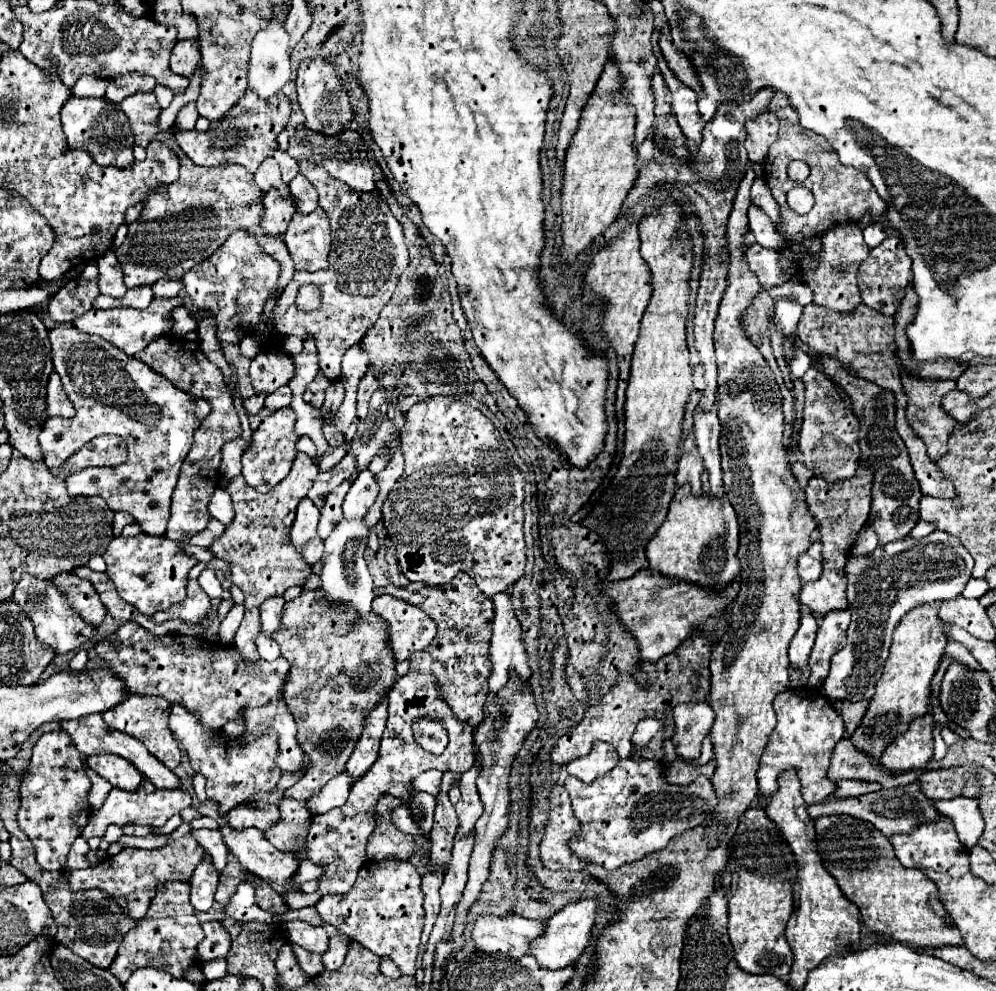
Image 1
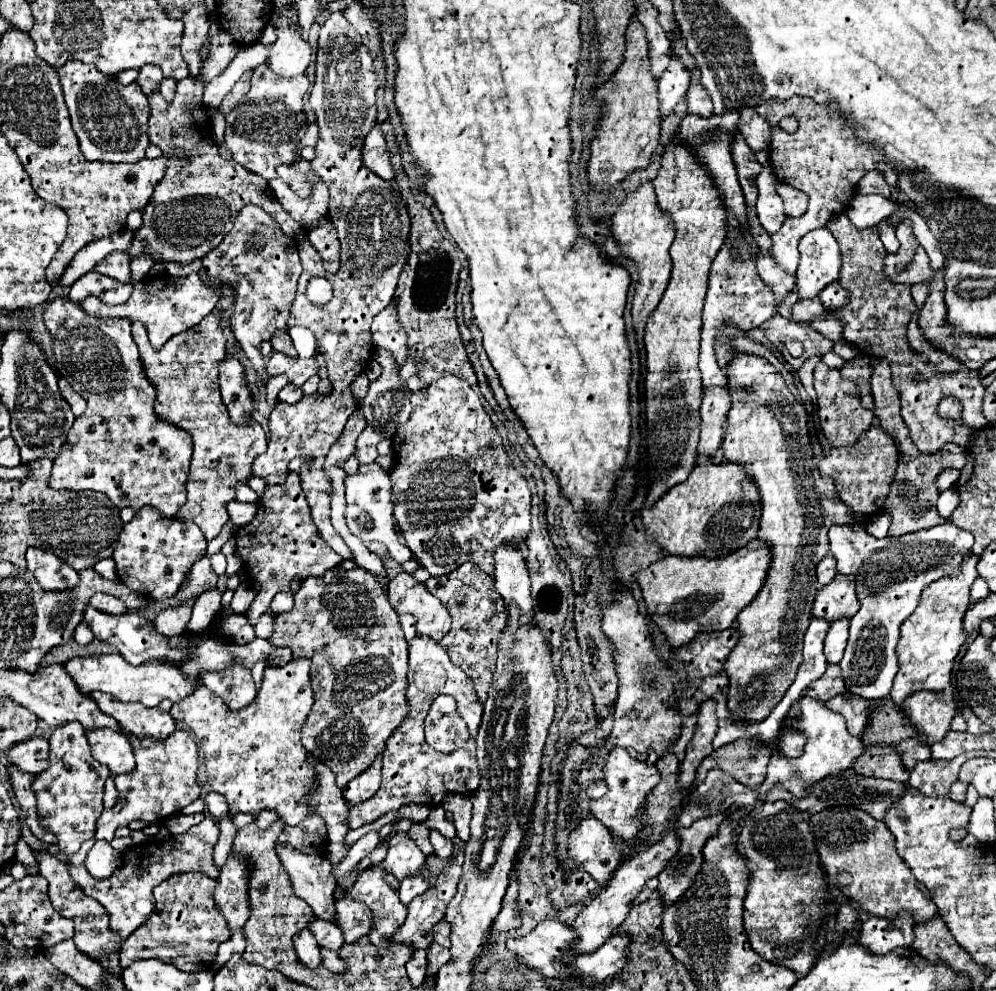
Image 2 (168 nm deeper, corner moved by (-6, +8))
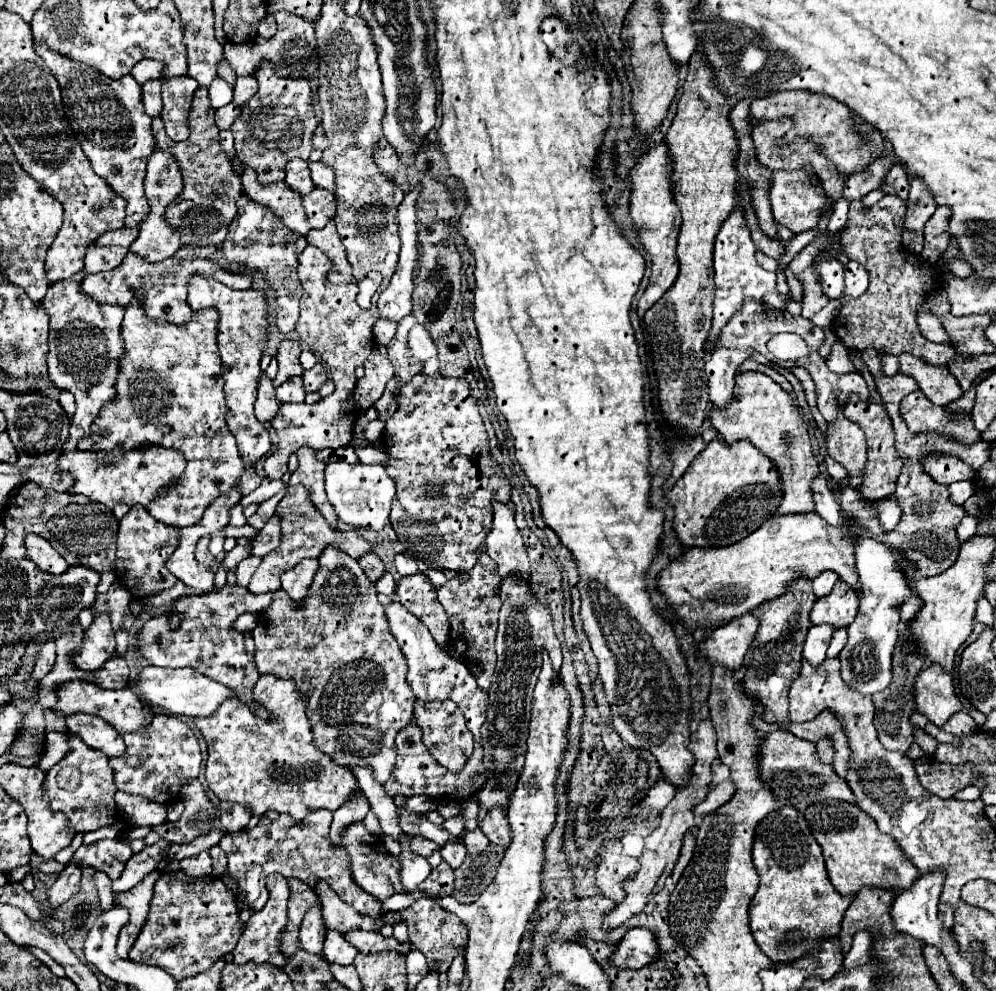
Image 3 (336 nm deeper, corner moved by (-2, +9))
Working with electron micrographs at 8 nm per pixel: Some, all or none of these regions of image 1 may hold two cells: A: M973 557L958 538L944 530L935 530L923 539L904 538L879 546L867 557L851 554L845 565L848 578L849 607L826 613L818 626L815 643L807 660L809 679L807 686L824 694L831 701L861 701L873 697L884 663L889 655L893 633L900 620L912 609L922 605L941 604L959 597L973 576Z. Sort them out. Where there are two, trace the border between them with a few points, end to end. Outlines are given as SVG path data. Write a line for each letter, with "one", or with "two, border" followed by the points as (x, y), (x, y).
A: two, border (850, 605), (846, 643), (830, 659), (828, 673), (820, 683), (820, 690)

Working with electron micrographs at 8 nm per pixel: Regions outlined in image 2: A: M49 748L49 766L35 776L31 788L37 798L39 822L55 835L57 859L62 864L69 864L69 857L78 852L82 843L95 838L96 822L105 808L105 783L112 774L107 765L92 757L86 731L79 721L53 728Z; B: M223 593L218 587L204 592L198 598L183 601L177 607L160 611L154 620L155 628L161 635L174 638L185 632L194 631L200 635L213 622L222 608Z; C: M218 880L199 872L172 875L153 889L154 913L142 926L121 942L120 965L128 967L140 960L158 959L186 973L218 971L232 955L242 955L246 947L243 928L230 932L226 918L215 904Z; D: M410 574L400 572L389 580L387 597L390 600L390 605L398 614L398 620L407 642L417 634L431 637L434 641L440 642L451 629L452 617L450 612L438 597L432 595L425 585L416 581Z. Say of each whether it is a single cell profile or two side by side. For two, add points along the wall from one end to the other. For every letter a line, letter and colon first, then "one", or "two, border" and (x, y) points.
A: one
B: two, border (196, 598), (191, 610), (191, 616), (186, 625), (188, 631)
C: two, border (233, 932), (217, 948), (212, 968)
D: two, border (397, 612), (409, 612), (413, 616), (416, 621), (414, 627), (417, 633)

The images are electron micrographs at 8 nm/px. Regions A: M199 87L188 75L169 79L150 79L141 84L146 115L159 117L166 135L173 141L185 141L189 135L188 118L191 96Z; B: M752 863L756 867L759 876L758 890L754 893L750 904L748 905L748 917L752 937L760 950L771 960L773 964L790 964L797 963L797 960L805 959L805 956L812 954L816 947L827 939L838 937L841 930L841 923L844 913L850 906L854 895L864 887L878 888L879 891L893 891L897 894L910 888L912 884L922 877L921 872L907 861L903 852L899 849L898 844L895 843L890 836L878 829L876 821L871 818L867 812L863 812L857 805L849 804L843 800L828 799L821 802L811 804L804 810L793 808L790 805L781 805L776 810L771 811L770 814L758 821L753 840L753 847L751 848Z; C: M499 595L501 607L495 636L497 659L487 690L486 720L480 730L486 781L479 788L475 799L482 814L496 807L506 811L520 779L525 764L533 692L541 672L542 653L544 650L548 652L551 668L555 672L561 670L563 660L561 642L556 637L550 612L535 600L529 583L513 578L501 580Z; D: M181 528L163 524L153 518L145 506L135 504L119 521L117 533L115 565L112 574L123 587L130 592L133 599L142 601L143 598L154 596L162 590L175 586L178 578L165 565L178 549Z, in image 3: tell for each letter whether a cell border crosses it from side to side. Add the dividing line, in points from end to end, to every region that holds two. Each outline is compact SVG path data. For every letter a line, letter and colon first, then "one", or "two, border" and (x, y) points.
A: two, border (162, 80), (160, 86), (161, 110), (159, 117)
B: two, border (803, 813), (809, 831), (822, 852), (827, 878), (831, 885), (839, 894), (853, 895)
C: one
D: one

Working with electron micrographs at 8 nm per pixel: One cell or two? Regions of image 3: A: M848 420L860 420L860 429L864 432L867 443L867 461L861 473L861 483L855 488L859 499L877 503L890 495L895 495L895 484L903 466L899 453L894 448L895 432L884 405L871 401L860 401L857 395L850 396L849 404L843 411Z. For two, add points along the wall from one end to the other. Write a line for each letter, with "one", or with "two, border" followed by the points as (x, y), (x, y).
A: one

